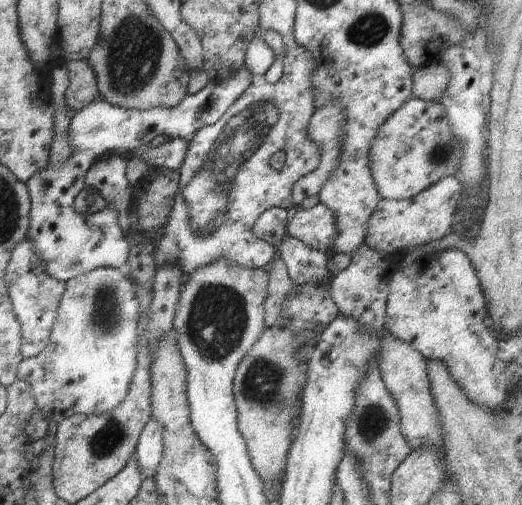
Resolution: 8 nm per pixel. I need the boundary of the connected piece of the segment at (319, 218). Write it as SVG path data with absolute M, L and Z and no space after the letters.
M320 203L308 209L301 207L287 222L287 237L304 241L308 246L332 254L337 232L335 213Z

